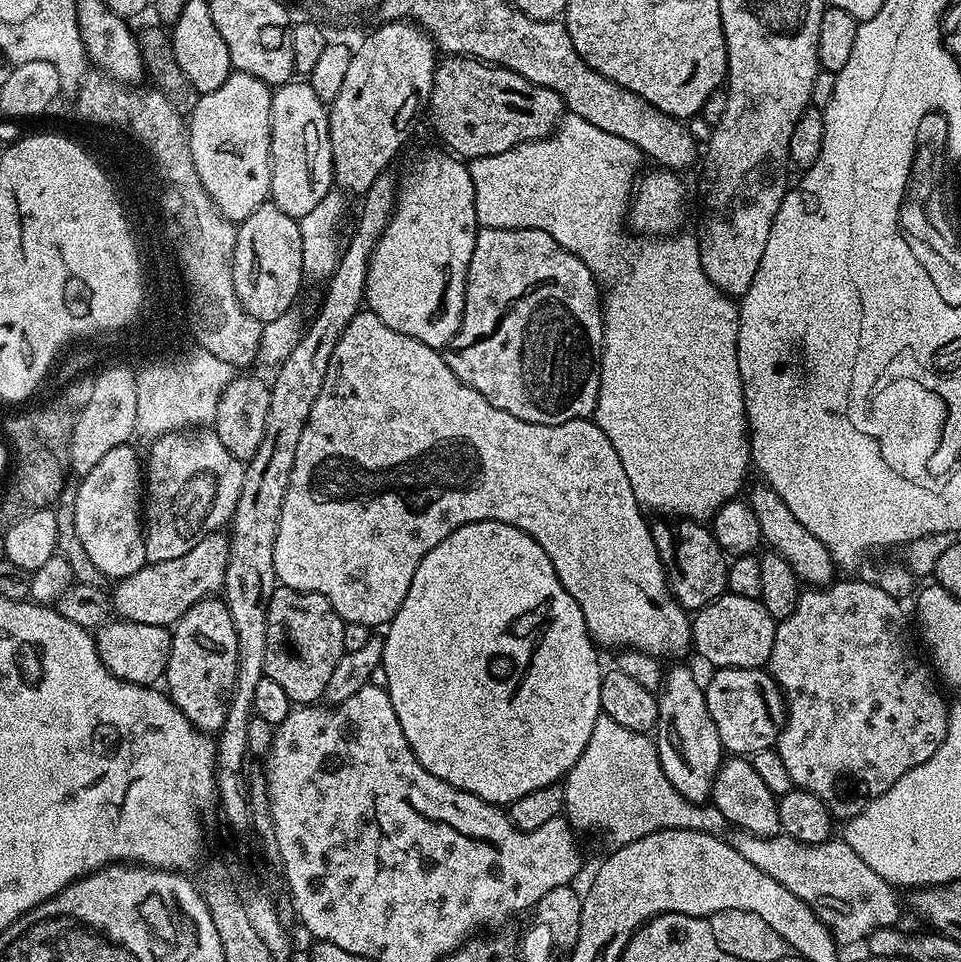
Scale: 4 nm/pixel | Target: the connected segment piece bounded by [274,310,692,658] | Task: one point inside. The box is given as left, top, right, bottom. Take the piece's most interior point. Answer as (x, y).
(398, 452)

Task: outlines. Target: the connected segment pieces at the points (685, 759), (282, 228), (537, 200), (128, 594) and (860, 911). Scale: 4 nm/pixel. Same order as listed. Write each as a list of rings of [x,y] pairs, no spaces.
[[[676,664],[667,669],[658,699],[660,717],[656,719],[655,731],[661,732],[661,736],[656,740],[656,749],[662,770],[690,804],[703,805],[712,795],[712,779],[726,756],[718,726],[714,726],[714,718],[710,718],[710,710],[706,706],[704,688],[686,665]]]
[[[265,202],[250,214],[250,218],[239,221],[232,277],[234,294],[238,294],[242,310],[258,318],[261,324],[274,322],[274,318],[282,318],[282,314],[293,311],[292,303],[300,292],[300,283],[306,279],[299,219],[278,210],[274,203]]]
[[[565,115],[560,127],[551,136],[527,140],[525,144],[516,144],[502,154],[483,156],[468,164],[470,178],[474,182],[477,225],[480,228],[542,230],[578,257],[612,256],[620,244],[616,231],[620,228],[620,219],[624,220],[629,211],[634,177],[637,175],[636,163],[640,159],[641,151],[626,138],[607,133],[582,117]]]
[[[223,531],[203,536],[182,558],[147,563],[142,570],[124,576],[111,586],[112,612],[117,617],[150,626],[172,626],[200,600],[215,597],[223,589],[228,561],[228,536]]]
[[[732,830],[726,839],[750,866],[758,866],[768,879],[806,902],[813,914],[830,929],[837,945],[867,941],[874,930],[891,928],[897,923],[900,916],[897,889],[870,870],[843,838],[829,838],[821,844],[803,844],[783,834],[759,836]]]

